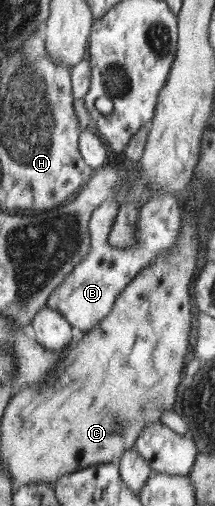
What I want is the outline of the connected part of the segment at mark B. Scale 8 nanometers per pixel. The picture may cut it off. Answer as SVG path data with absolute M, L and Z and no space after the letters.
M172 195L149 199L140 213L140 223L135 230L135 244L119 248L111 246L108 241L111 225L117 217L117 202L109 199L101 203L101 206L93 211L89 221L88 227L92 236L89 254L77 263L71 273L65 275L64 283L49 297L48 307L60 312L69 324L83 333L101 324L133 278L141 274L141 270L147 269L147 264L153 262L157 256L165 256L171 252L181 232L180 206L179 199Z

